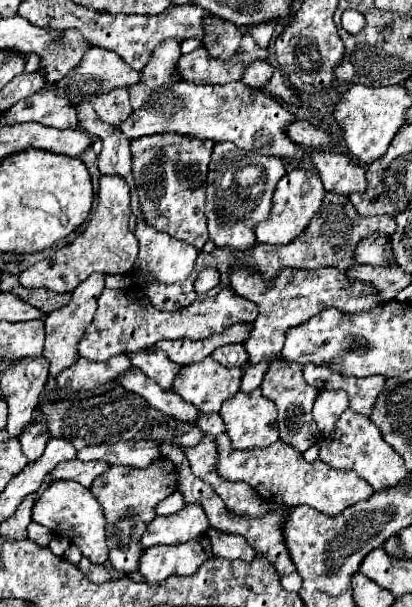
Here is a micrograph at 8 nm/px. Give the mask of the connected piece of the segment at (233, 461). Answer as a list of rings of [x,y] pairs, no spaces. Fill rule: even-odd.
[[[219,434],[215,438],[217,444],[217,474],[229,482],[247,482],[259,496],[267,502],[279,502],[287,506],[307,504],[319,510],[325,516],[337,516],[345,506],[357,504],[373,496],[371,486],[363,482],[355,472],[343,472],[327,466],[319,458],[315,462],[307,462],[301,452],[285,442],[277,440],[267,448],[253,450],[235,450],[227,434]]]

